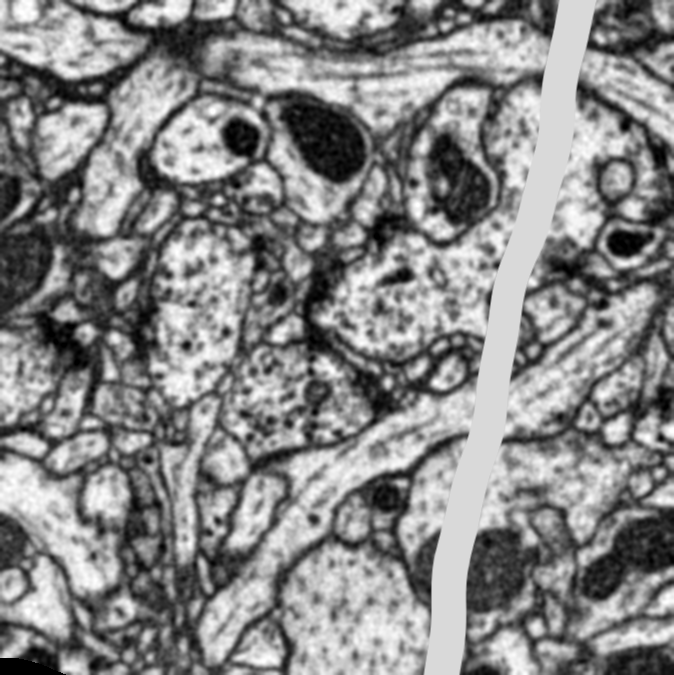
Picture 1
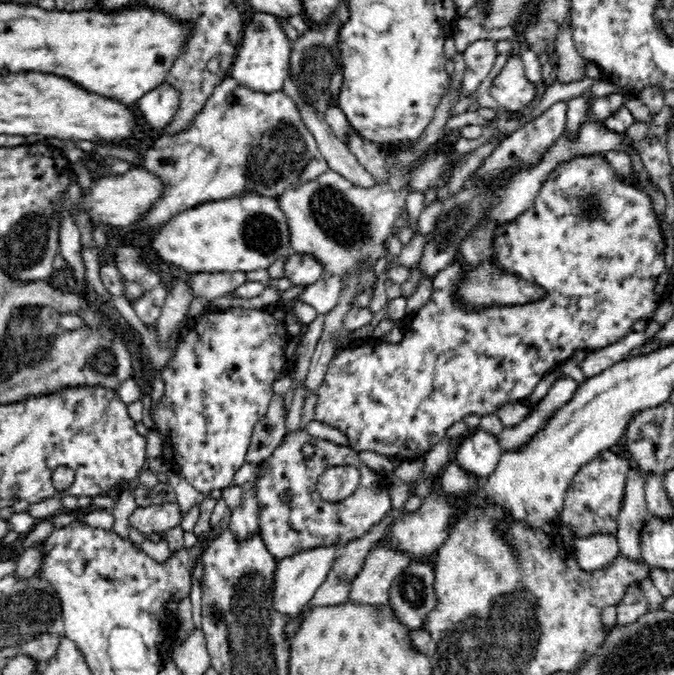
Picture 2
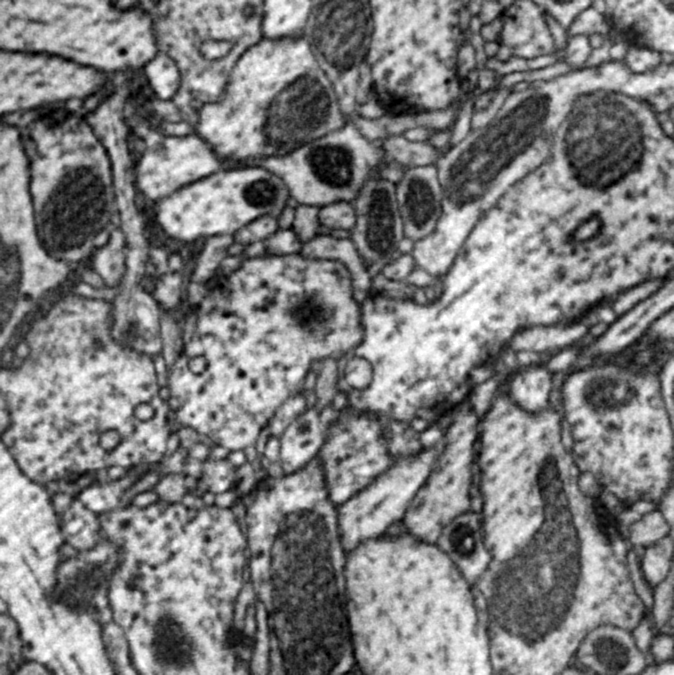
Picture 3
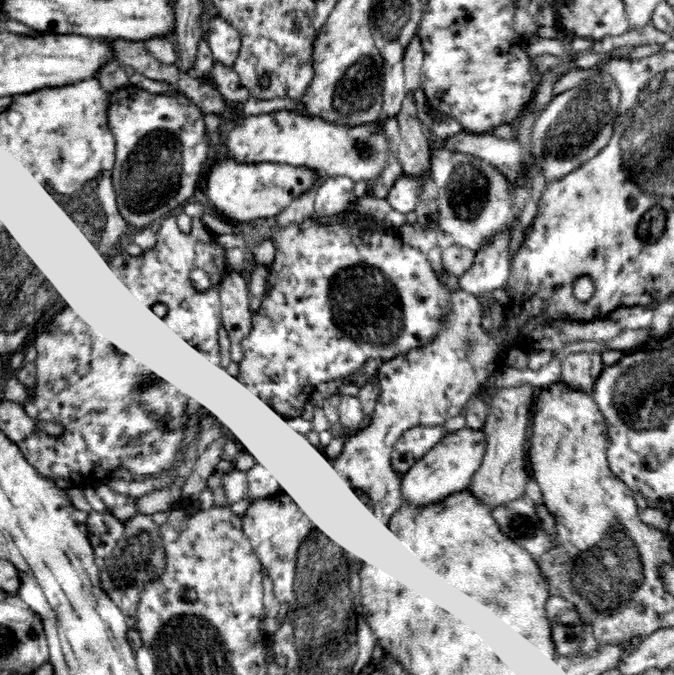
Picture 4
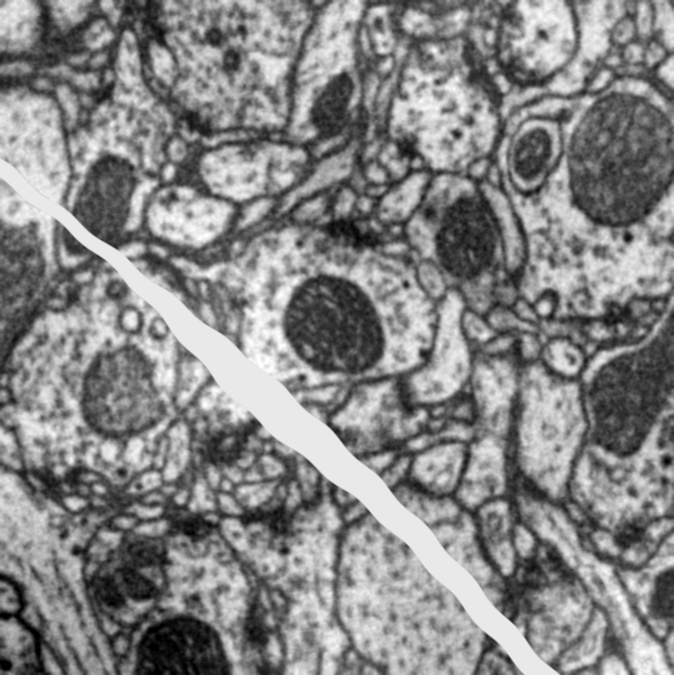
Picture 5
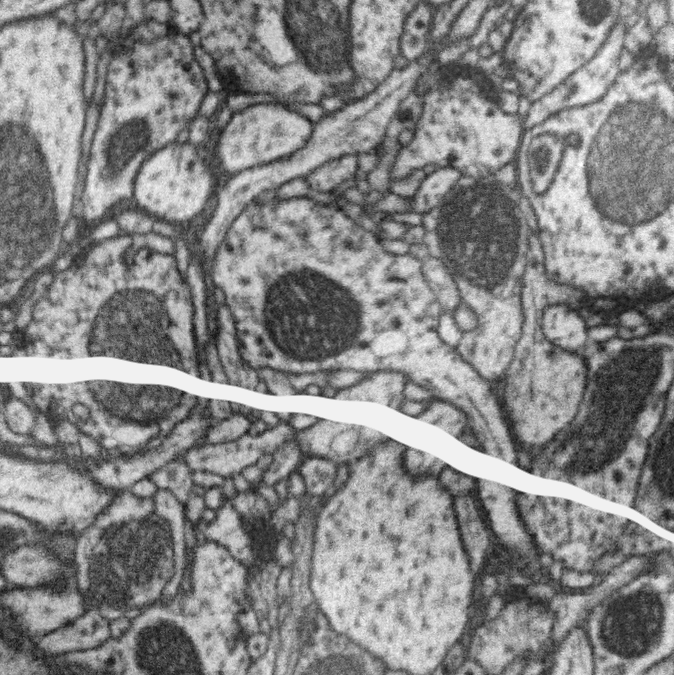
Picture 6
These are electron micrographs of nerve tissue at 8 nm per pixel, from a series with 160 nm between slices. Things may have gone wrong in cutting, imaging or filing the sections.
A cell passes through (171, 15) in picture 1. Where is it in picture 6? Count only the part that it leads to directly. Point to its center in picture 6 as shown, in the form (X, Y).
(187, 16)

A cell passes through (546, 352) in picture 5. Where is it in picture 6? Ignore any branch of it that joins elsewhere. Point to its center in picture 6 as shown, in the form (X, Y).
(564, 327)

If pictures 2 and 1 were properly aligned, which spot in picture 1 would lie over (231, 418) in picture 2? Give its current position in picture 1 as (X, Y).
(210, 327)

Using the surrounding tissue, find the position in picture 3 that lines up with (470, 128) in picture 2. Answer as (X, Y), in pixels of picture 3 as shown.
(488, 77)

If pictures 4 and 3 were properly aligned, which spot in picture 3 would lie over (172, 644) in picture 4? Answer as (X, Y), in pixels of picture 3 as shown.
(156, 623)

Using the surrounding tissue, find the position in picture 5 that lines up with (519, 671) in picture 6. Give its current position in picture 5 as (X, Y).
(560, 654)

